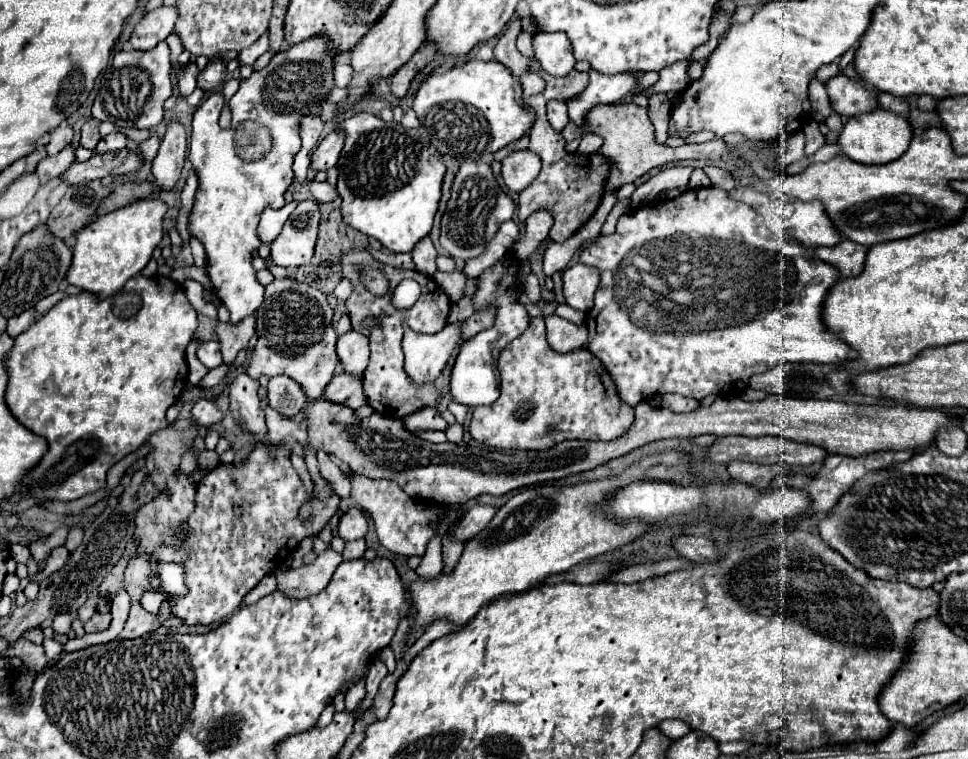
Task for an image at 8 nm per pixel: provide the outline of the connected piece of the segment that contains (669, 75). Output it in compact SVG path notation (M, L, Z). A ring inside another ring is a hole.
M675 62L675 66L667 66L661 70L661 78L659 82L649 88L645 92L645 96L651 96L653 92L683 92L689 84L691 84L691 78L687 76L687 64L689 62Z

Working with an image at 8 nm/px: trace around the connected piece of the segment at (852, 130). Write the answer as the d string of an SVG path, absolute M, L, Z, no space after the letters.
M877 108L873 112L849 118L847 124L843 126L841 136L839 136L837 142L843 148L843 154L849 156L855 162L861 162L861 164L887 164L887 162L897 160L909 148L911 138L913 138L913 128L911 128L907 118L903 118L895 112L887 112L883 108Z

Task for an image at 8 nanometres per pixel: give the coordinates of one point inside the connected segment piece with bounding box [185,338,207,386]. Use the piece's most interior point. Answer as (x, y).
(196, 370)

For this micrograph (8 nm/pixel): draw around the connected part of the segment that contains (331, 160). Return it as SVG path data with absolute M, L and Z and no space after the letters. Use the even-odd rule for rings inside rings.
M331 132L317 148L315 152L311 154L311 168L315 172L323 170L327 172L329 168L333 168L339 160L339 154L341 154L341 148L343 148L343 134L341 132Z

